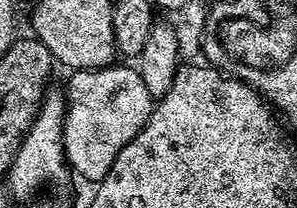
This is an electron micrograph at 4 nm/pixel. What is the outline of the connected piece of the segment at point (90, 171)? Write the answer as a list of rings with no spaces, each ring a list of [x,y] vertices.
[[[137,67],[118,68],[79,68],[69,73],[70,81],[64,85],[66,93],[66,121],[64,130],[64,150],[66,151],[66,163],[75,177],[83,176],[86,180],[101,182],[112,170],[112,162],[140,134],[140,130],[148,122],[150,111],[154,109],[155,101],[148,94],[148,86],[140,78]]]

